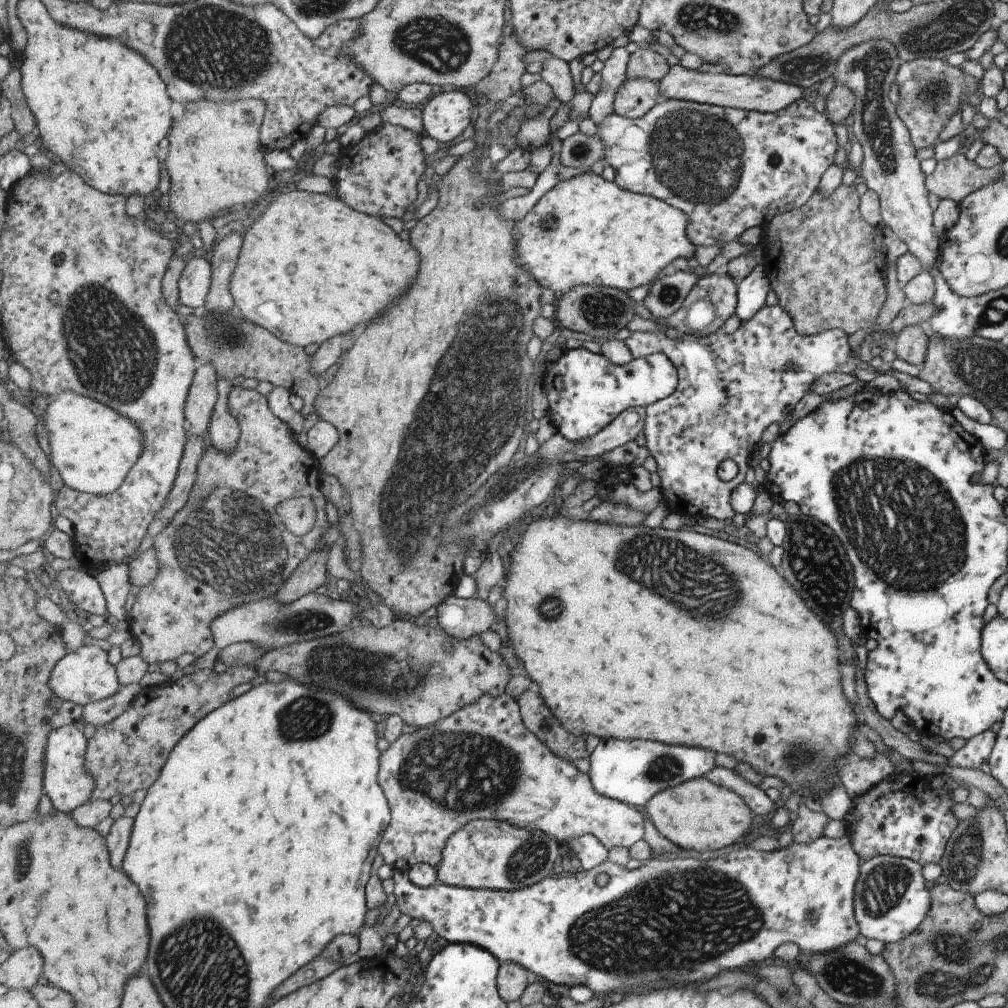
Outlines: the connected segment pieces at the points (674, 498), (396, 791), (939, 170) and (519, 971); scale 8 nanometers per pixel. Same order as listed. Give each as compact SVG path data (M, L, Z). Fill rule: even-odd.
M778 304L773 306L761 306L761 308L758 308L749 318L740 321L736 330L730 334L726 334L722 330L717 330L705 338L697 337L695 334L681 334L681 340L669 340L669 338L665 336L665 331L655 333L637 331L631 332L630 335L624 337L626 345L632 352L633 358L640 359L643 357L650 357L655 353L663 353L672 361L672 365L676 368L677 387L675 387L675 390L663 400L646 407L645 426L643 431L646 438L646 446L651 456L657 462L657 473L661 478L661 491L668 512L674 515L682 514L698 518L709 516L709 518L715 518L715 520L730 521L733 516L735 516L735 513L731 506L729 506L729 493L738 484L743 483L743 477L748 468L749 459L754 454L753 449L760 444L761 432L763 432L769 424L784 422L787 415L793 410L793 406L799 402L799 399L805 392L809 391L809 385L813 384L815 379L818 379L821 375L828 372L853 374L854 369L858 365L858 361L853 357L852 349L847 343L848 336L843 331L829 329L809 336L798 335L792 325L791 317ZM725 458L729 458L729 460L735 462L738 466L738 472L731 480L722 482L715 472L717 472L719 462L725 460Z
M507 694L499 696L483 695L480 699L476 700L476 703L471 703L456 709L453 714L438 720L435 724L430 724L428 727L421 727L411 734L402 734L399 740L396 740L387 750L381 753L379 782L381 788L384 790L385 796L388 798L389 806L392 808L392 822L389 823L387 830L384 832L383 840L378 851L384 862L391 865L395 870L402 869L409 871L411 867L415 867L416 864L419 863L429 863L434 867L438 867L444 858L444 848L448 844L448 838L451 835L455 835L460 828L465 828L469 822L477 819L509 821L521 828L543 830L543 832L547 832L547 834L562 841L569 840L571 837L593 835L599 838L608 849L614 846L631 848L635 842L643 840L643 836L645 836L643 816L637 812L637 808L633 808L633 805L601 794L594 788L589 773L584 774L577 766L573 766L571 761L566 761L559 755L552 753L547 745L539 742L539 738L525 726L523 718L521 718L519 704L515 702L515 698Z
M955 153L949 158L936 161L934 170L924 175L924 185L929 194L958 203L973 191L997 181L1001 162L1004 160L1001 159L991 168L981 168L965 155Z
M507 961L500 965L498 988L501 996L507 1002L519 1000L531 981L531 971L525 968L525 966L521 966L513 961Z

